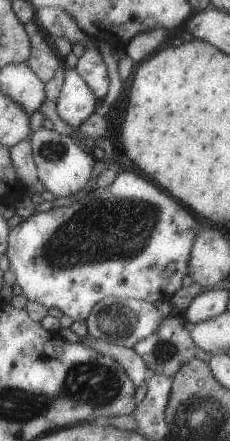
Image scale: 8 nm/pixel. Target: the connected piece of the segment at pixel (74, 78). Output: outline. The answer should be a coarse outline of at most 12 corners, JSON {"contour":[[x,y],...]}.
{"contour":[[65,68],[56,101],[71,127],[95,113],[95,94],[75,68]]}

